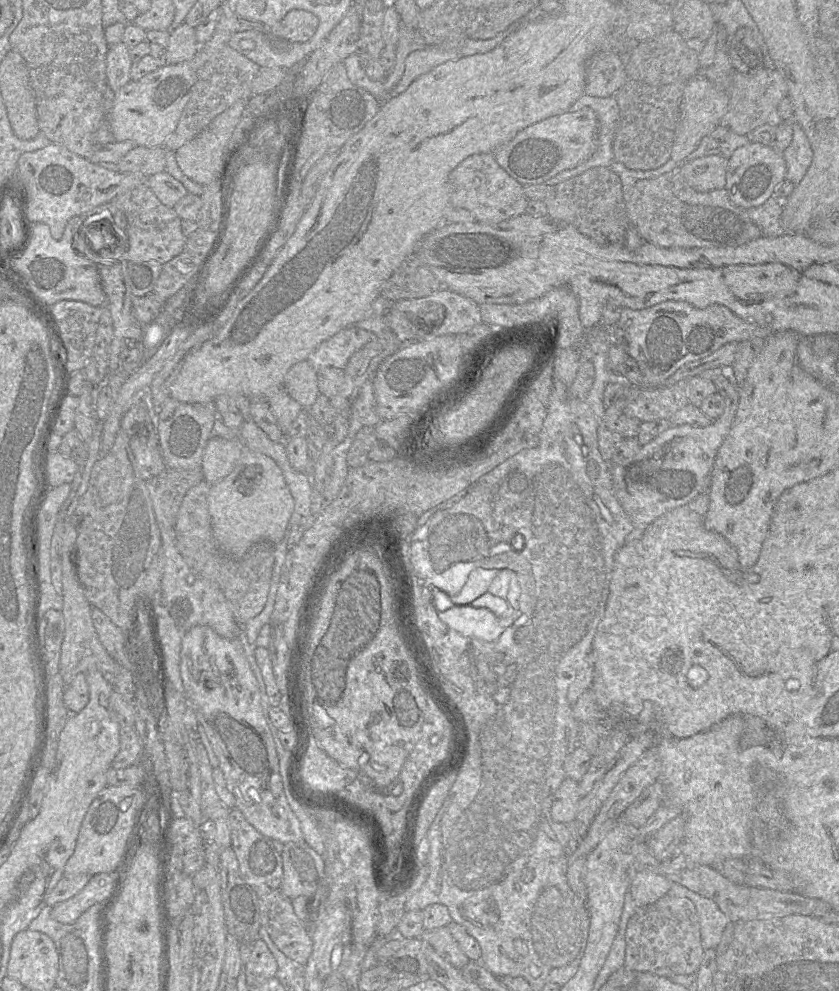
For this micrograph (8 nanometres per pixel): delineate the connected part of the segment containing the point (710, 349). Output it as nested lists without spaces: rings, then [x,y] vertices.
[[[675,300],[640,310],[624,308],[618,327],[622,330],[625,350],[646,378],[647,388],[666,385],[667,379],[678,369],[709,356],[726,343],[739,343],[756,337],[767,339],[774,333],[769,328],[743,320],[724,305],[711,304],[699,309],[687,302]]]

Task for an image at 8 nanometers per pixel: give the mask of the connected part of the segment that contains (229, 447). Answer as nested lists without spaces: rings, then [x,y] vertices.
[[[211,437],[200,466],[204,481],[213,485],[229,475],[242,454],[243,446],[240,438]]]

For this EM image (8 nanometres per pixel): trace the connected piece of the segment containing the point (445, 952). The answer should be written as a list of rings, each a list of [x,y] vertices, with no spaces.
[[[447,926],[426,931],[420,938],[429,943],[438,955],[455,968],[462,969],[469,962]]]

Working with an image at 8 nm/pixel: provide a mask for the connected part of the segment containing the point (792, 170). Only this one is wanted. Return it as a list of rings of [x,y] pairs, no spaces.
[[[794,123],[791,141],[790,146],[783,152],[786,161],[785,180],[797,185],[812,164],[813,151],[806,134],[797,123]]]

